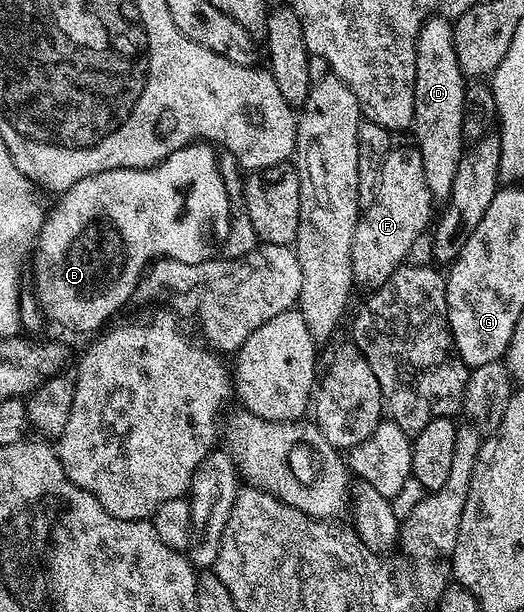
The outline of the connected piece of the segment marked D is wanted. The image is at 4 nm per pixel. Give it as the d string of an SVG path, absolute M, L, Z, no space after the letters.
M442 16L427 18L420 28L416 44L412 134L418 137L416 148L422 157L426 183L435 199L449 199L454 193L454 181L464 153L462 115L466 84L467 79L454 52L453 25Z

